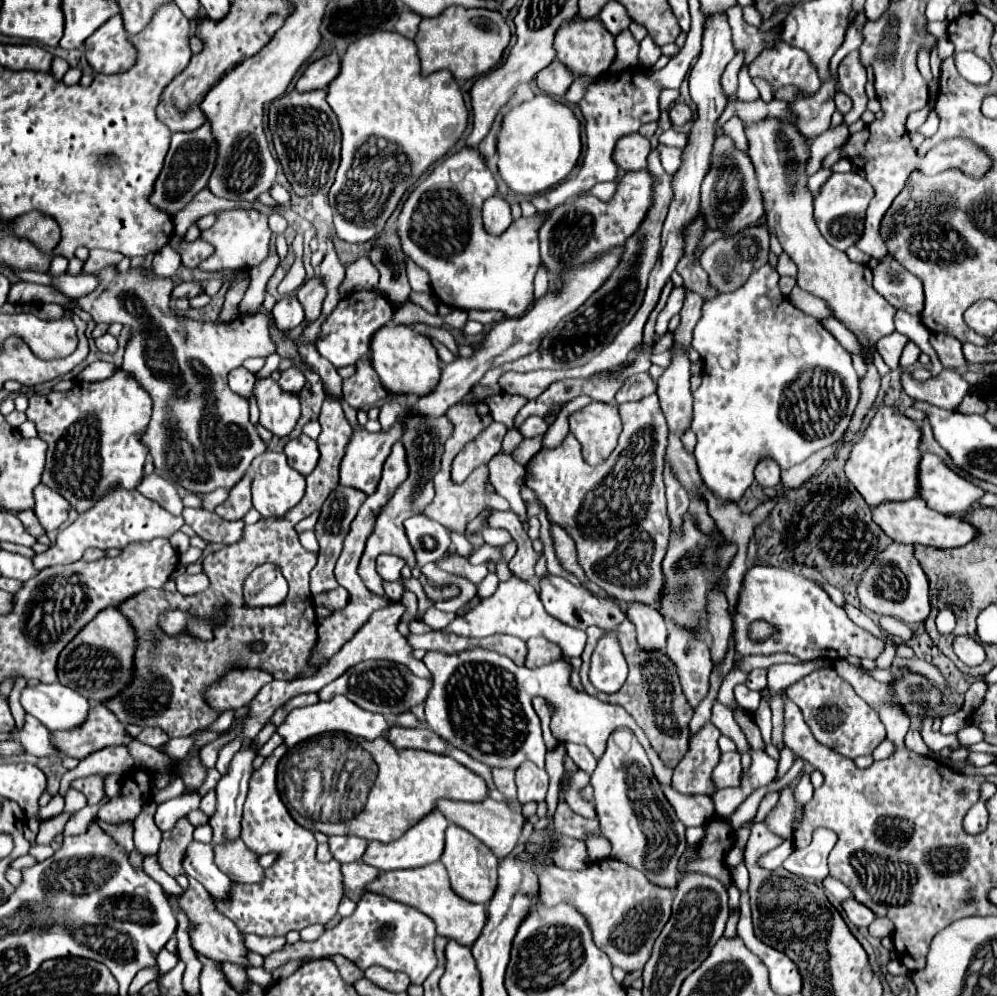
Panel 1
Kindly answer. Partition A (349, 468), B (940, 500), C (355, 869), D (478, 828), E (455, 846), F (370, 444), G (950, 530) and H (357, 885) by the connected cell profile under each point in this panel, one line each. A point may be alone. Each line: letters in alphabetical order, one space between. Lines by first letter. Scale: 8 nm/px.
A F
B
C H
D
E
G

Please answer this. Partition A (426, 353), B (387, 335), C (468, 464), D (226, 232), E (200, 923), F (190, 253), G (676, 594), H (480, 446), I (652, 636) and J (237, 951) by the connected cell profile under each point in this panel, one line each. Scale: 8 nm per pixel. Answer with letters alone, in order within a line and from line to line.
A B
C H
D
E J
F
G
I

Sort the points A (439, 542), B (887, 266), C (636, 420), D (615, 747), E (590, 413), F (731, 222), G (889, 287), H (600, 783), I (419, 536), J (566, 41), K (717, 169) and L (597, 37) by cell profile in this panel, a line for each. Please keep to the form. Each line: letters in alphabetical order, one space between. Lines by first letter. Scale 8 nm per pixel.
A I
B G
C
D H
E
F K
J L

